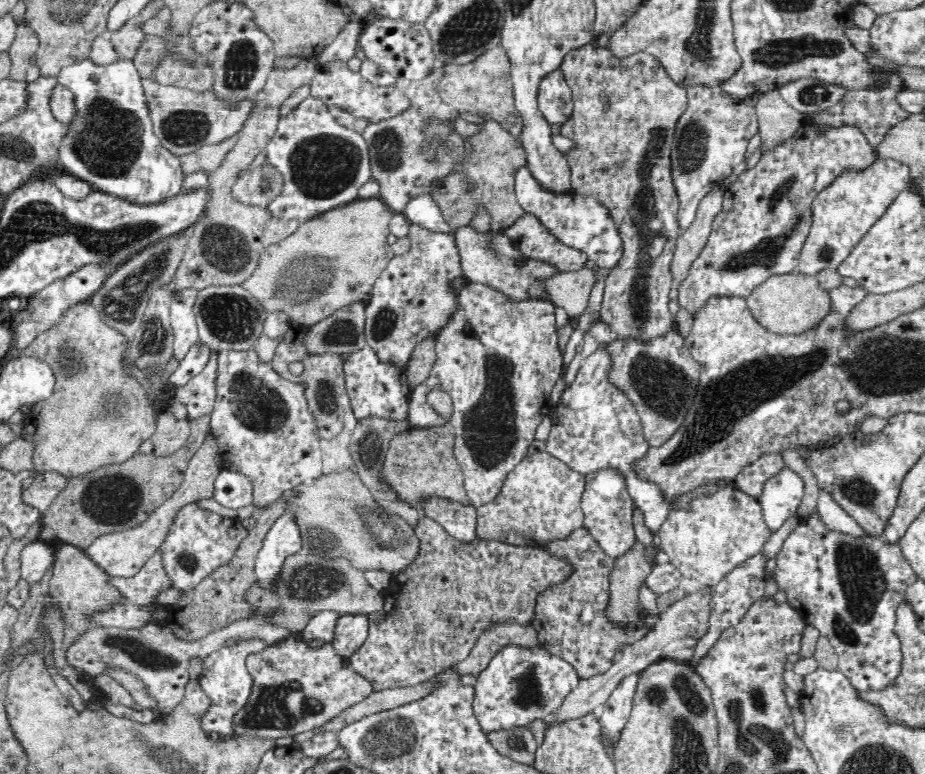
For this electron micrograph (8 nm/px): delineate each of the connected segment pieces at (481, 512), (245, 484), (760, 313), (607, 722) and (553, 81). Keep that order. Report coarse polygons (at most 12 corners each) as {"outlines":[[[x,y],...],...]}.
{"outlines":[[[528,455],[475,536],[530,548],[584,526],[585,475]],[[220,469],[213,498],[229,509],[253,502],[252,481]],[[772,274],[746,296],[766,330],[806,331],[830,312],[816,276]],[[639,673],[624,676],[598,710],[607,742],[617,747],[630,718]],[[561,68],[539,80],[540,114],[558,128],[572,114]]]}

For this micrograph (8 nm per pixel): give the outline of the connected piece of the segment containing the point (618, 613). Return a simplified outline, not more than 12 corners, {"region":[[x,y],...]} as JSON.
{"region":[[636,539],[616,558],[606,617],[623,627],[644,616],[640,586],[652,567]]}

